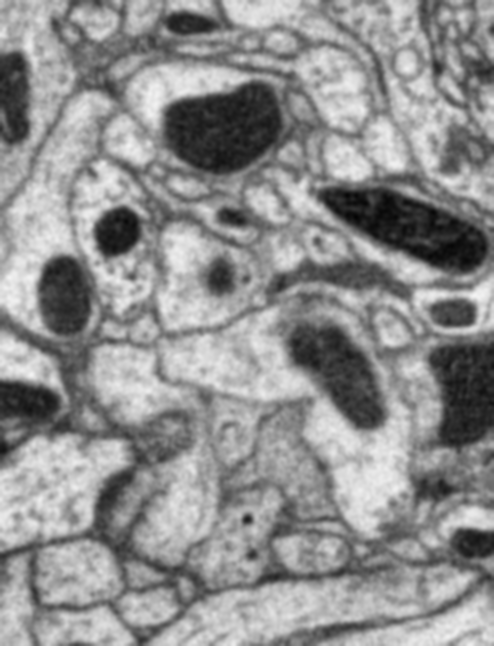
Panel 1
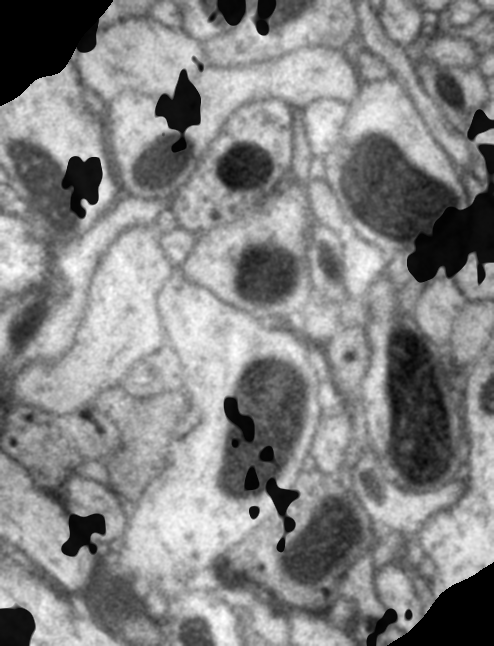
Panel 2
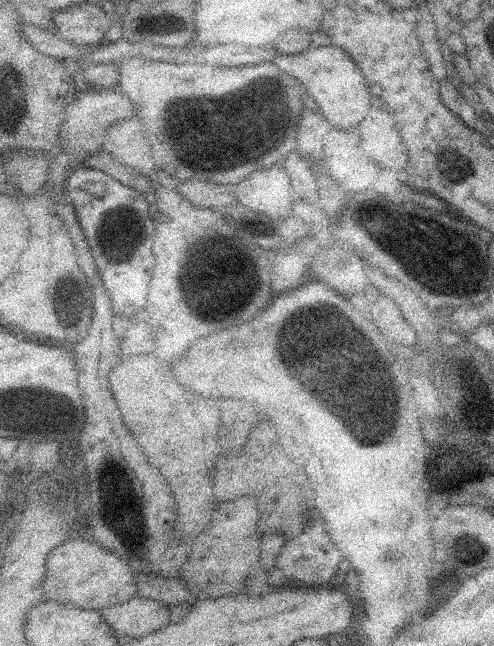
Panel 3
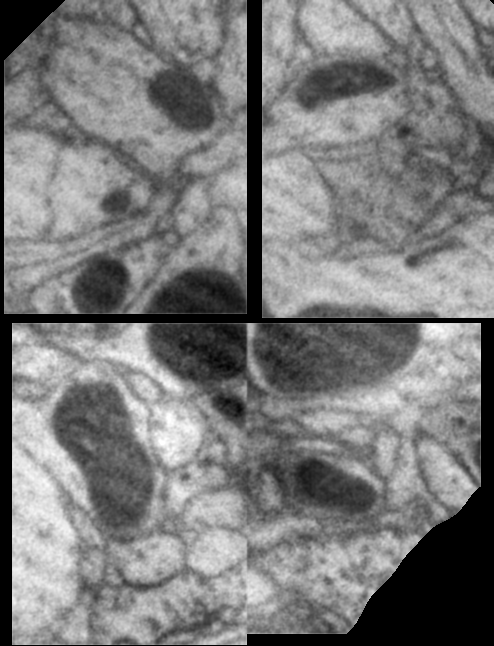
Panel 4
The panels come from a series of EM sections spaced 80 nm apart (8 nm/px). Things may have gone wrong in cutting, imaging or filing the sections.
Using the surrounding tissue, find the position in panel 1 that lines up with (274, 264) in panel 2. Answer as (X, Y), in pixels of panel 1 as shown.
(215, 267)

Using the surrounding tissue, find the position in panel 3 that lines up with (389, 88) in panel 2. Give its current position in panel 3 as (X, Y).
(139, 71)

